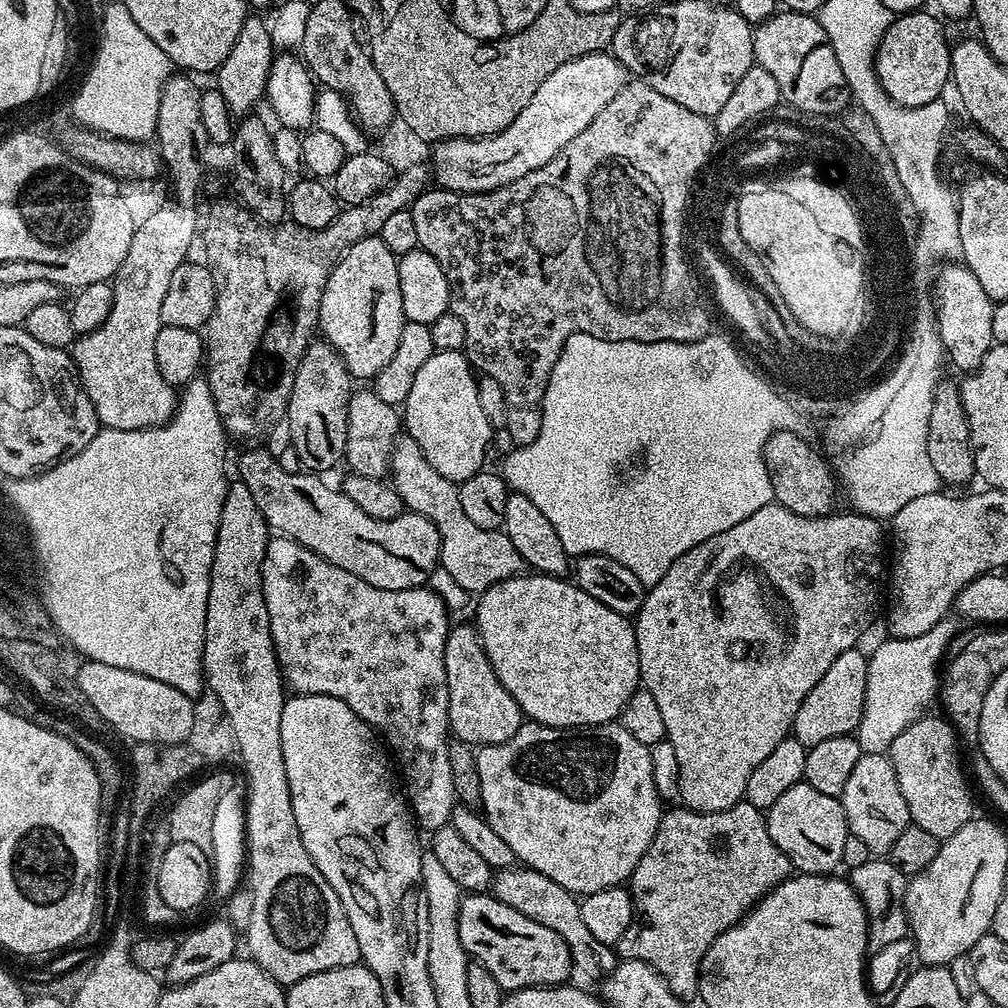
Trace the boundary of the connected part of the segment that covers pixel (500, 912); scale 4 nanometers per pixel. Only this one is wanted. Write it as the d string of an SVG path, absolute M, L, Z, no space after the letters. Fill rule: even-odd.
M468 894L461 899L458 910L458 938L475 963L486 966L498 982L498 986L508 992L518 992L521 988L547 988L549 984L562 984L573 971L570 950L564 939L554 930L510 910L498 902L491 894Z

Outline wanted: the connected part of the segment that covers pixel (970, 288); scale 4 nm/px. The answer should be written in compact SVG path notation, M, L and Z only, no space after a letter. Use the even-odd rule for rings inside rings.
M952 262L941 268L944 269L936 276L936 319L934 319L934 325L940 332L941 346L947 359L952 359L953 366L961 368L961 373L967 374L978 367L994 343L992 338L993 320L991 318L994 315L994 301L988 297L986 290L982 290L978 278L974 278L972 271L964 267L963 263Z

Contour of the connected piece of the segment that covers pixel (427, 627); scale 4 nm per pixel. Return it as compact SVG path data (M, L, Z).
M277 535L275 538L269 539L268 549L266 550L266 558L262 565L262 590L264 591L264 597L266 598L266 610L270 614L270 634L272 635L272 641L276 647L276 658L280 662L280 671L283 679L286 681L287 687L291 689L293 693L302 696L333 696L338 698L342 702L346 702L346 706L350 706L350 710L354 710L354 714L361 716L368 724L368 727L375 730L382 737L384 735L383 743L389 744L392 747L394 755L400 759L400 768L404 771L404 780L408 783L408 792L406 791L406 800L410 805L411 811L414 813L414 819L421 829L428 828L427 830L435 830L445 827L451 821L452 810L457 807L458 801L456 799L456 791L454 790L454 778L450 778L450 754L448 753L448 746L450 743L450 729L448 727L448 687L446 686L446 662L444 661L444 647L446 646L446 638L448 637L448 630L450 627L450 621L448 621L448 615L450 615L450 609L447 604L442 602L442 598L437 592L432 591L431 587L425 586L422 588L411 588L410 590L382 590L378 586L370 586L370 582L366 582L362 578L358 578L354 574L350 574L346 570L342 570L338 566L334 566L329 560L323 560L314 550L310 550L306 546L302 546L296 540L290 540L286 536Z

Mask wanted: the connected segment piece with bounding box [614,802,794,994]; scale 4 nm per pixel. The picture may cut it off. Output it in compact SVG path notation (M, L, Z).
M741 802L730 806L721 812L693 812L691 808L677 806L663 813L660 817L660 825L654 834L654 838L650 842L650 846L646 850L646 854L642 854L642 858L638 862L638 866L632 872L630 881L630 891L632 893L632 921L630 926L626 926L626 934L622 934L622 938L614 945L620 960L641 960L655 967L656 972L670 986L670 990L677 994L685 994L697 987L698 973L700 963L706 954L706 950L714 942L714 938L718 938L726 930L730 930L733 926L740 923L749 912L755 908L756 903L762 899L768 892L773 892L784 880L789 879L793 875L794 869L790 858L786 858L786 854L782 854L782 850L778 850L778 846L770 838L770 830L768 829L768 821L765 813L754 805Z

